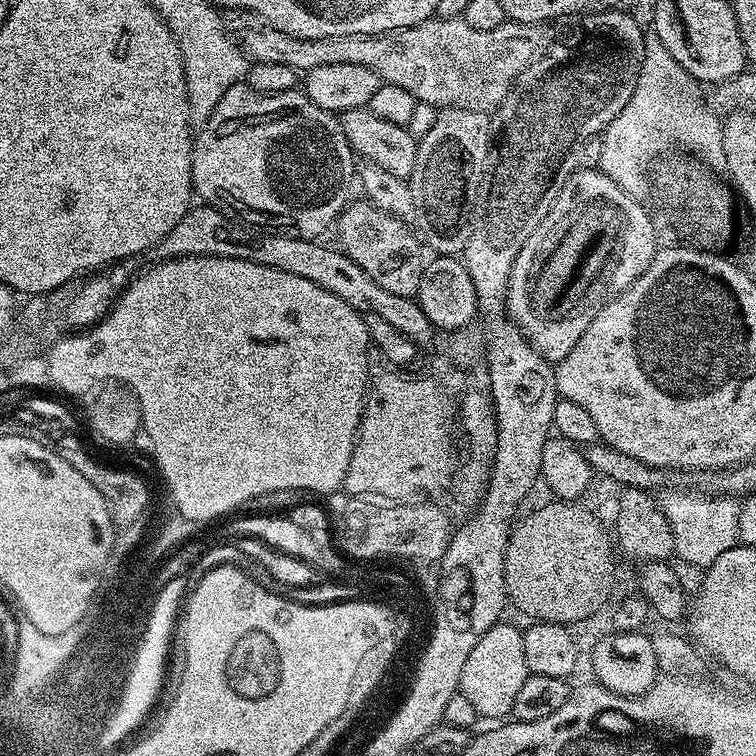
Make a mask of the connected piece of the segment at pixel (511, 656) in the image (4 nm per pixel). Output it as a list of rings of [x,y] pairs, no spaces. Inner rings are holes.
[[[498,622],[482,638],[478,638],[478,646],[470,650],[470,658],[466,658],[466,666],[462,666],[460,692],[470,698],[477,717],[489,716],[492,722],[507,717],[514,706],[514,697],[522,682],[530,675],[526,666],[524,653],[524,633],[512,624]],[[499,716],[504,716],[500,717]],[[497,719],[497,720],[496,720]]]

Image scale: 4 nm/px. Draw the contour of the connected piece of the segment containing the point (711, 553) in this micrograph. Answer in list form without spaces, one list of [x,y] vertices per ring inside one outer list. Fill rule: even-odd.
[[[668,492],[659,497],[658,503],[662,514],[666,514],[666,522],[670,526],[670,534],[674,534],[674,556],[677,560],[685,560],[694,566],[707,569],[726,550],[737,547],[740,534],[740,504],[731,495],[691,496],[688,492]]]

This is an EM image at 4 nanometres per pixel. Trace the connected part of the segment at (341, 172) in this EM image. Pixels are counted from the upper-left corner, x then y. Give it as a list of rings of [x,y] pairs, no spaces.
[[[237,82],[234,86],[230,86],[230,90],[226,90],[226,94],[222,94],[222,98],[218,98],[218,106],[214,106],[207,122],[199,125],[192,141],[192,187],[195,195],[203,203],[226,214],[231,220],[240,221],[241,224],[249,228],[261,232],[277,232],[283,236],[293,236],[303,240],[315,240],[323,237],[323,232],[328,227],[329,231],[337,223],[340,213],[344,211],[353,195],[353,193],[351,194],[352,184],[354,188],[354,177],[357,172],[358,164],[344,133],[341,117],[335,112],[327,112],[314,106],[314,102],[310,102],[310,98],[300,90],[279,92],[278,94],[258,94],[258,90],[254,90],[247,82]]]

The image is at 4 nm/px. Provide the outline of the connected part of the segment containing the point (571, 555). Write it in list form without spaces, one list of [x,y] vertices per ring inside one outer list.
[[[570,500],[551,503],[542,505],[513,527],[504,559],[504,586],[511,603],[513,600],[517,610],[529,616],[529,621],[576,626],[579,620],[590,619],[612,592],[616,580],[616,564],[612,561],[614,544],[609,529],[583,503]]]

